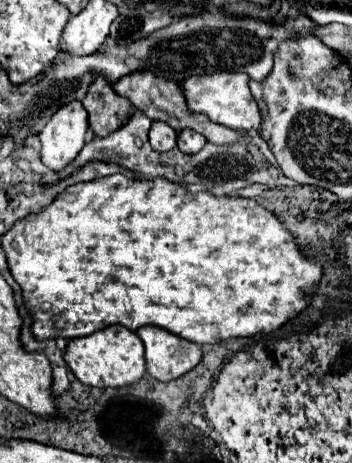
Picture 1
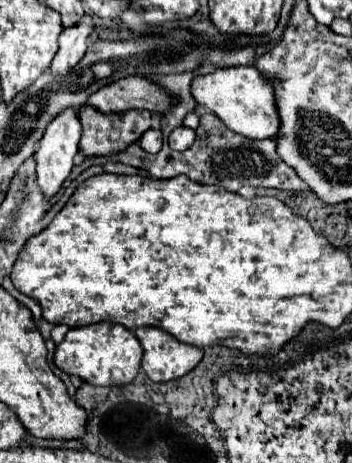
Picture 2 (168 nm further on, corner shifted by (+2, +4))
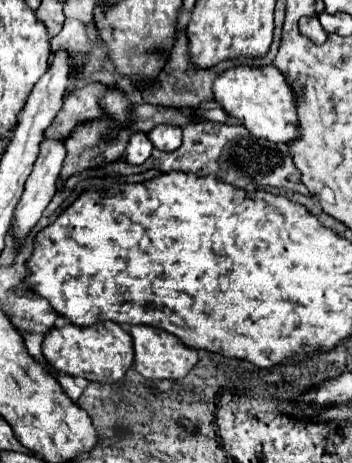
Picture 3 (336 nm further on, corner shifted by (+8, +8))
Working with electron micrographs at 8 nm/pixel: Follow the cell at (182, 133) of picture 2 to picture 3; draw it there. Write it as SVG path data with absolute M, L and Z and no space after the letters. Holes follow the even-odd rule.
M156 126L148 132L148 138L152 140L154 148L158 148L160 152L172 152L180 148L182 130L178 126Z

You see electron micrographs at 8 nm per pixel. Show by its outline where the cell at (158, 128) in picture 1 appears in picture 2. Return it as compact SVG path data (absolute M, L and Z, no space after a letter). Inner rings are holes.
M150 128L150 130L146 130L146 132L142 134L142 138L140 138L140 146L142 146L146 152L150 152L150 154L160 152L160 148L162 148L162 130L160 130L160 128Z

